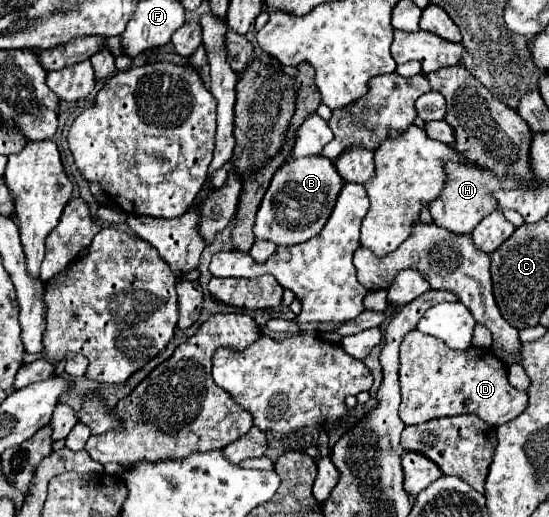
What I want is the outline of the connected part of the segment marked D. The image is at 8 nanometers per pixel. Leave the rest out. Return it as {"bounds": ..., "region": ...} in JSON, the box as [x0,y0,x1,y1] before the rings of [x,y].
{"bounds":[399,329,527,427],"region":[[[413,329],[403,337],[399,353],[399,417],[405,425],[417,425],[445,415],[473,413],[485,423],[499,427],[525,411],[527,395],[509,385],[505,365],[489,349],[471,347],[469,351],[453,351],[439,339]]]}

